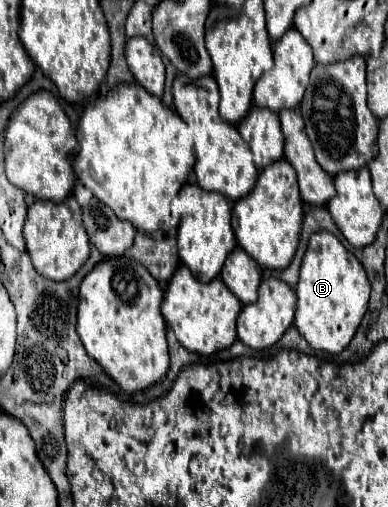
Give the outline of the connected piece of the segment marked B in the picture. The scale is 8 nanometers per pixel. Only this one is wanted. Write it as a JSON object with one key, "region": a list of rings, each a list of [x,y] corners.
{"region":[[[313,233],[295,291],[299,297],[295,327],[303,339],[317,351],[341,353],[353,339],[369,303],[369,279],[357,257],[351,255],[333,233]]]}

